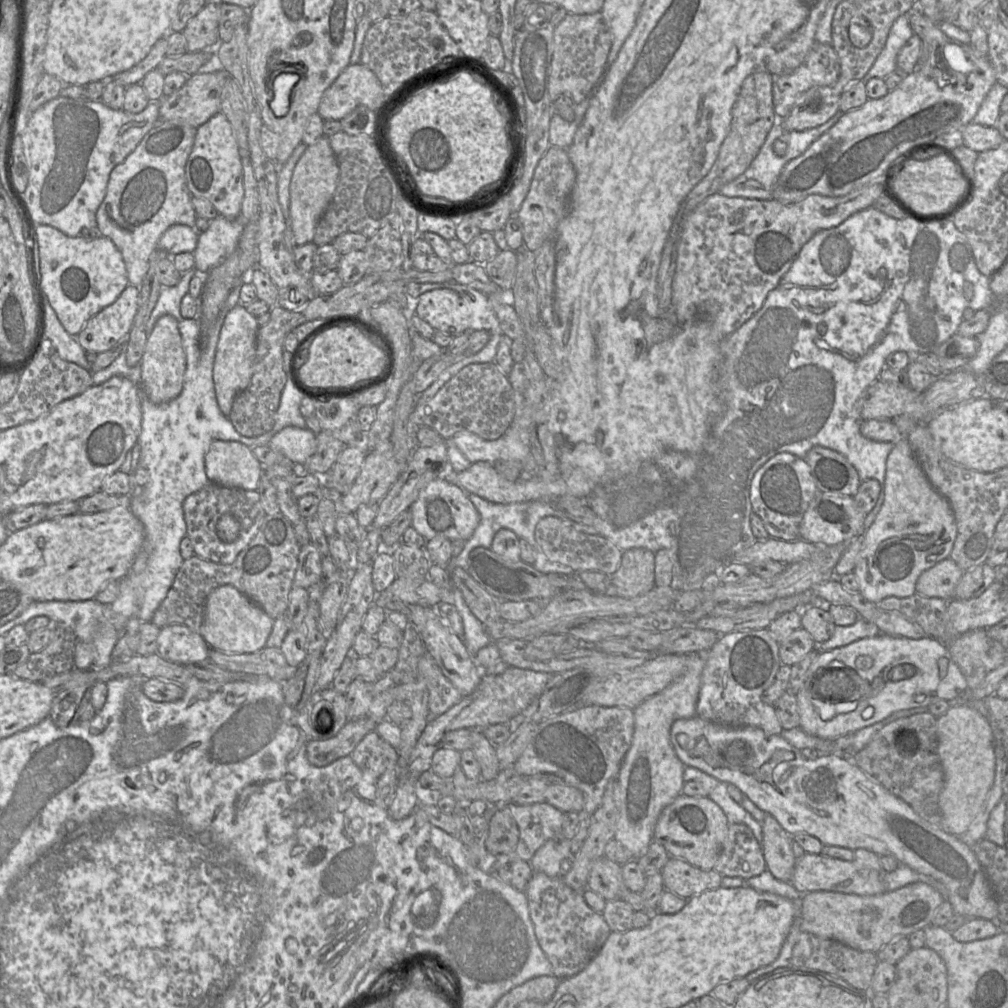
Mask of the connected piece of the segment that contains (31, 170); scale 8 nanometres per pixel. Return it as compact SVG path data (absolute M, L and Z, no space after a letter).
M58 96L38 108L30 116L23 134L14 136L8 167L9 182L23 200L32 222L35 224L46 224L52 226L70 237L78 236L83 228L96 227L96 212L105 198L111 171L135 150L143 137L154 127L160 119L159 107L159 101L150 101L143 111L139 113L130 113L123 109L112 109L101 101L94 101L86 98L72 99Z

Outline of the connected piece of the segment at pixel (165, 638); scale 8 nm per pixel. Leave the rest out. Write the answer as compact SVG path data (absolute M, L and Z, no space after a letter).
M179 624L161 628L157 637L157 654L179 665L209 659L209 648L199 633Z

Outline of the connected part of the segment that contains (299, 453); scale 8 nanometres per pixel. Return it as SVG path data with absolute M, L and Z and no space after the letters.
M286 427L272 437L269 447L293 464L304 464L316 451L317 435L306 427Z

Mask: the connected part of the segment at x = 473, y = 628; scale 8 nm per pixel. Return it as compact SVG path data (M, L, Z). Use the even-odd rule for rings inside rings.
M454 589L454 606L460 614L463 622L463 641L470 654L475 657L477 652L490 644L493 640L486 631L485 626L471 612L461 591Z

